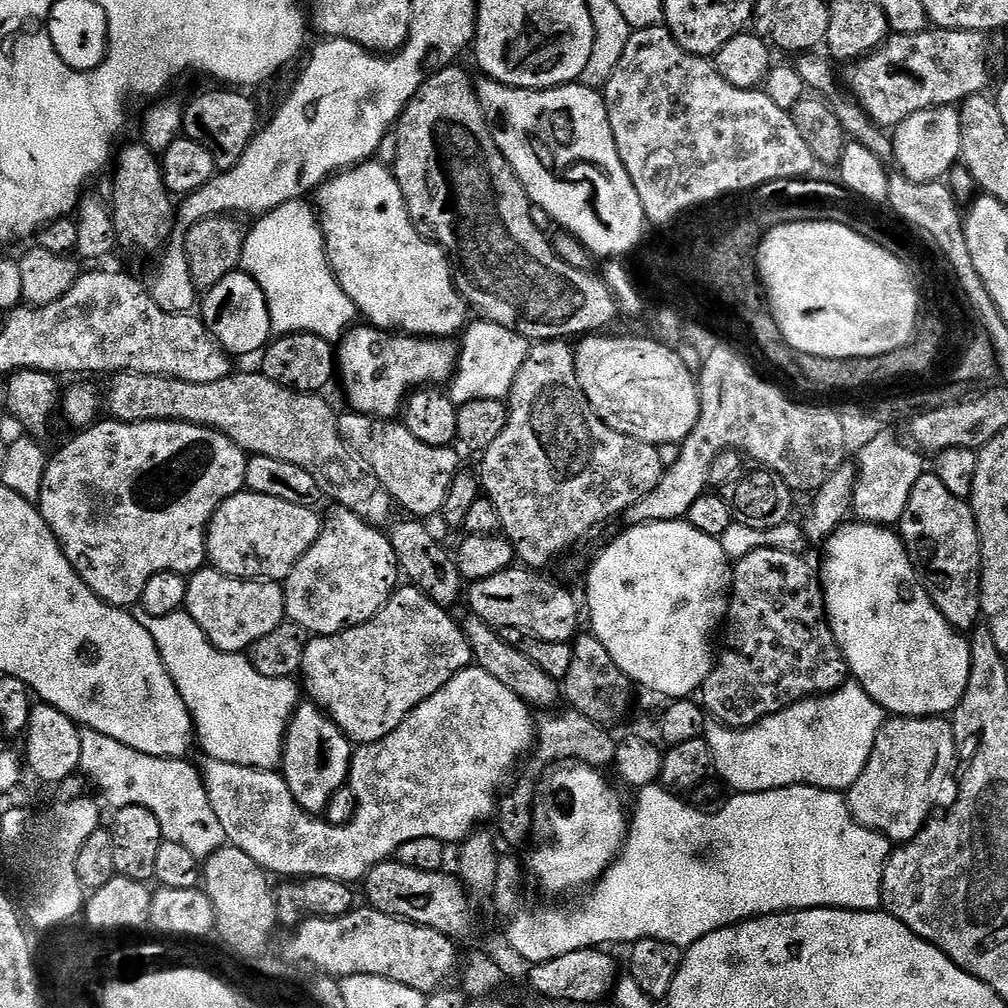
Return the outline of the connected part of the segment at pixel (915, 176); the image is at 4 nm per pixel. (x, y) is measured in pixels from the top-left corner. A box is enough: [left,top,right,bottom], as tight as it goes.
[891,106,962,184]

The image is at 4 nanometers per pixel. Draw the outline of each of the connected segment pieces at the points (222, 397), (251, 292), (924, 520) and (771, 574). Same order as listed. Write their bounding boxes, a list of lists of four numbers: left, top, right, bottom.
[[106,371,394,525],[202,270,273,357],[898,474,982,630],[702,548,850,728]]

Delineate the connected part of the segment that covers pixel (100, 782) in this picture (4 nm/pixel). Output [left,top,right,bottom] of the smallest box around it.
[80,728,229,858]

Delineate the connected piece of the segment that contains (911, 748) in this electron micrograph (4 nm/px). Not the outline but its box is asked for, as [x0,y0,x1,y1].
[846,718,958,842]

